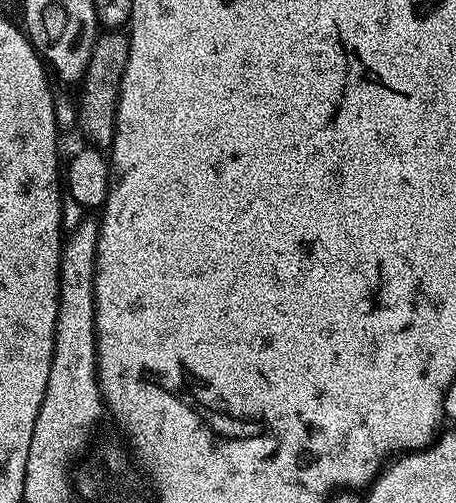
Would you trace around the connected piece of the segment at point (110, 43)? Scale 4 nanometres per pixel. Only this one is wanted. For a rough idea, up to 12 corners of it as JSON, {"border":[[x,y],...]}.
{"border":[[103,31],[81,82],[77,125],[109,147],[129,36]]}

